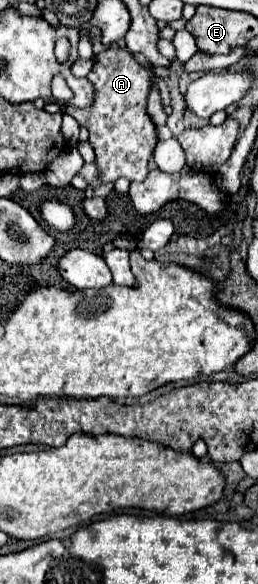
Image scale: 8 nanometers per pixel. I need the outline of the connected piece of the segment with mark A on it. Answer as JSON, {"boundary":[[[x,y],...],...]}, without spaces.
{"boundary":[[[128,49],[100,51],[96,55],[94,69],[88,79],[96,87],[96,99],[88,109],[76,109],[72,105],[66,107],[66,113],[72,115],[78,125],[86,127],[90,137],[90,145],[96,153],[98,179],[102,183],[114,183],[118,177],[126,177],[128,181],[142,181],[148,175],[148,159],[158,143],[156,125],[152,123],[146,101],[152,87],[152,71],[144,69],[136,63],[134,55]]]}

